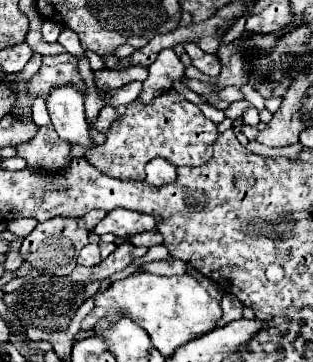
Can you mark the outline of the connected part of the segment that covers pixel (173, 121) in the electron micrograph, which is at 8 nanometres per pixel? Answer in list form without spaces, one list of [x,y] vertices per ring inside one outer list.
[[[169,89],[161,97],[155,97],[149,105],[133,101],[117,109],[121,113],[121,119],[111,125],[107,141],[87,153],[87,159],[105,175],[121,181],[143,181],[143,169],[155,157],[163,157],[175,167],[197,167],[211,159],[213,143],[219,135],[217,125],[175,89]]]

